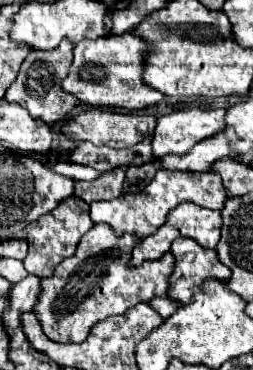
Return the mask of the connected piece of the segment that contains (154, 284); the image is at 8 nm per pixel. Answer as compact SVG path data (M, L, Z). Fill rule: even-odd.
M94 226L84 234L76 254L56 266L52 278L42 280L42 294L34 314L44 334L54 342L84 342L90 328L112 316L124 314L138 302L168 294L168 274L172 274L172 254L164 254L148 266L130 266L132 248L140 242L136 234L112 234L108 226Z

